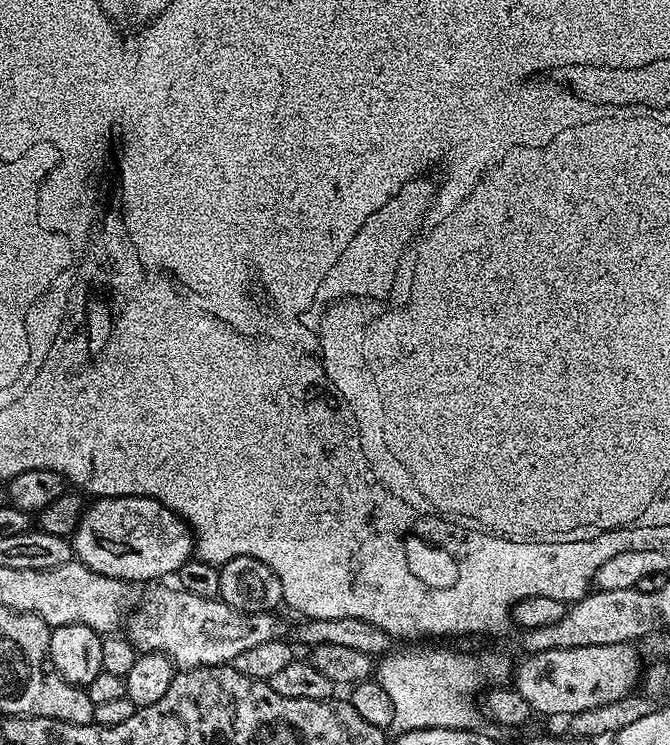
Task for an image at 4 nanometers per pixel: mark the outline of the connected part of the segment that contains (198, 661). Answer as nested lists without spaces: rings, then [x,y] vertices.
[[[160,586],[149,587],[152,589],[145,594],[144,601],[141,604],[139,601],[129,611],[126,617],[126,629],[128,628],[126,638],[132,644],[140,642],[139,651],[141,653],[158,654],[158,646],[164,646],[164,642],[166,642],[164,636],[172,634],[172,638],[174,638],[172,650],[180,652],[179,662],[182,662],[182,670],[209,668],[215,664],[231,664],[234,658],[238,658],[238,654],[242,654],[242,650],[250,650],[253,646],[259,646],[261,642],[270,642],[281,635],[279,615],[270,612],[239,612],[219,598],[214,600],[198,598],[198,594],[185,592],[179,586],[173,586],[173,588],[156,587]]]

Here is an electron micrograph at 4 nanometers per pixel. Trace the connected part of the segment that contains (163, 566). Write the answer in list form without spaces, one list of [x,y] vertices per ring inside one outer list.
[[[100,496],[93,499],[91,503],[85,507],[84,517],[78,522],[76,531],[71,537],[70,543],[74,549],[74,556],[79,563],[86,565],[90,570],[94,570],[103,576],[113,576],[115,580],[123,580],[125,582],[133,582],[132,580],[152,580],[148,582],[156,582],[159,576],[168,576],[179,573],[180,568],[186,561],[193,559],[194,556],[194,537],[191,528],[183,523],[176,513],[170,511],[166,506],[162,506],[162,502],[158,502],[149,496]]]

